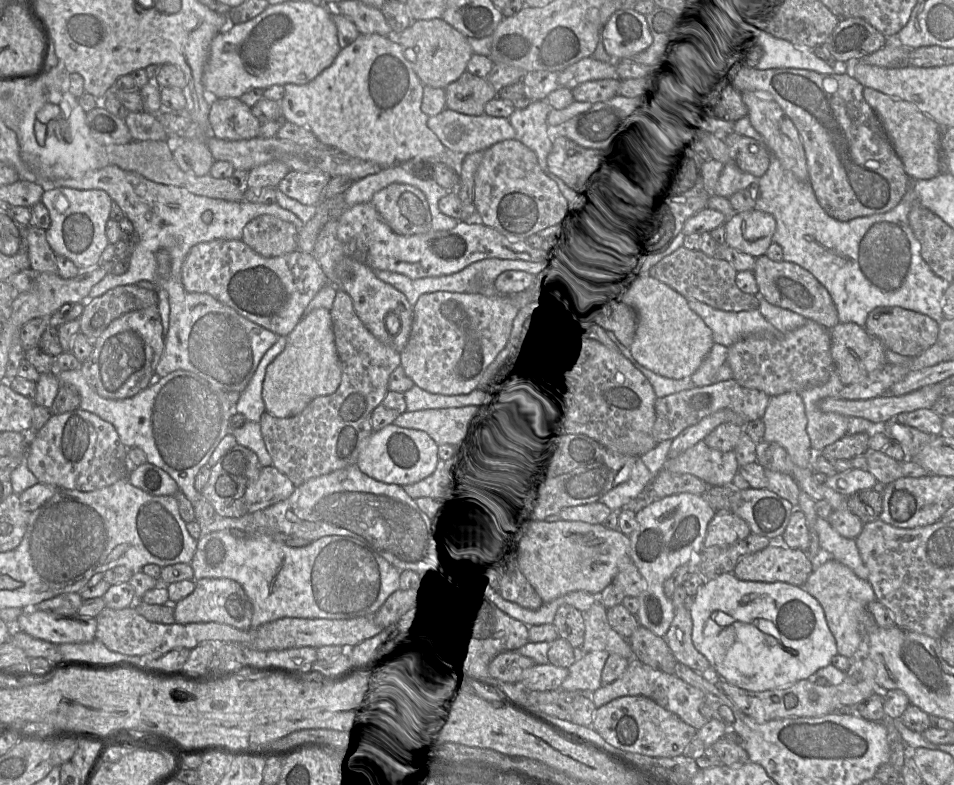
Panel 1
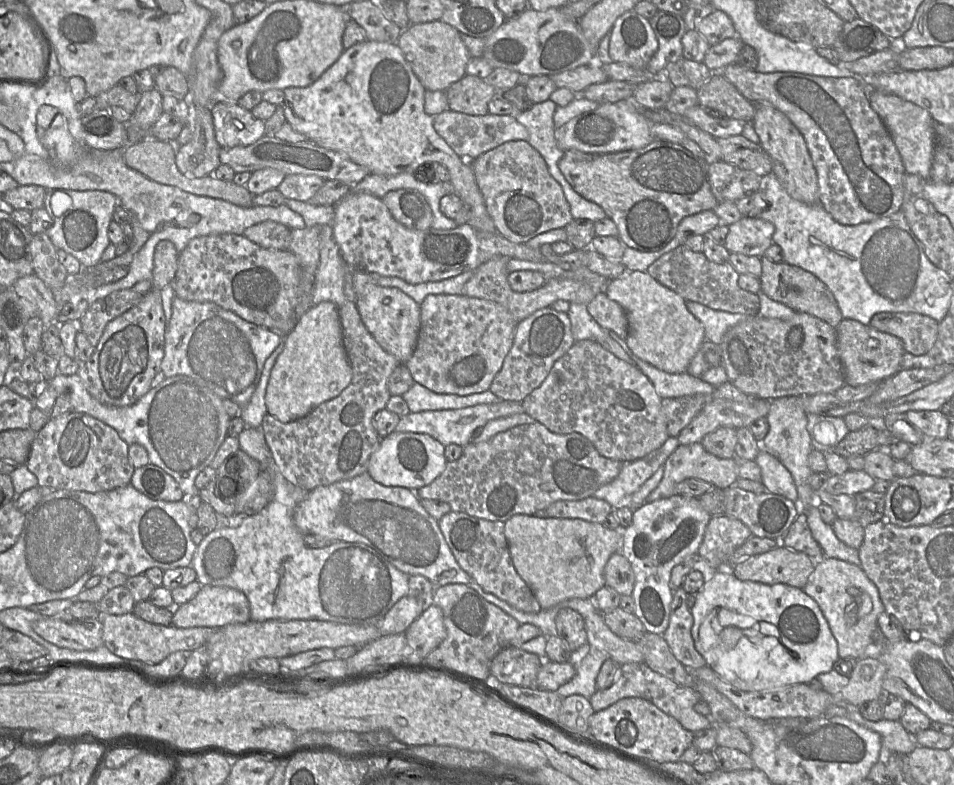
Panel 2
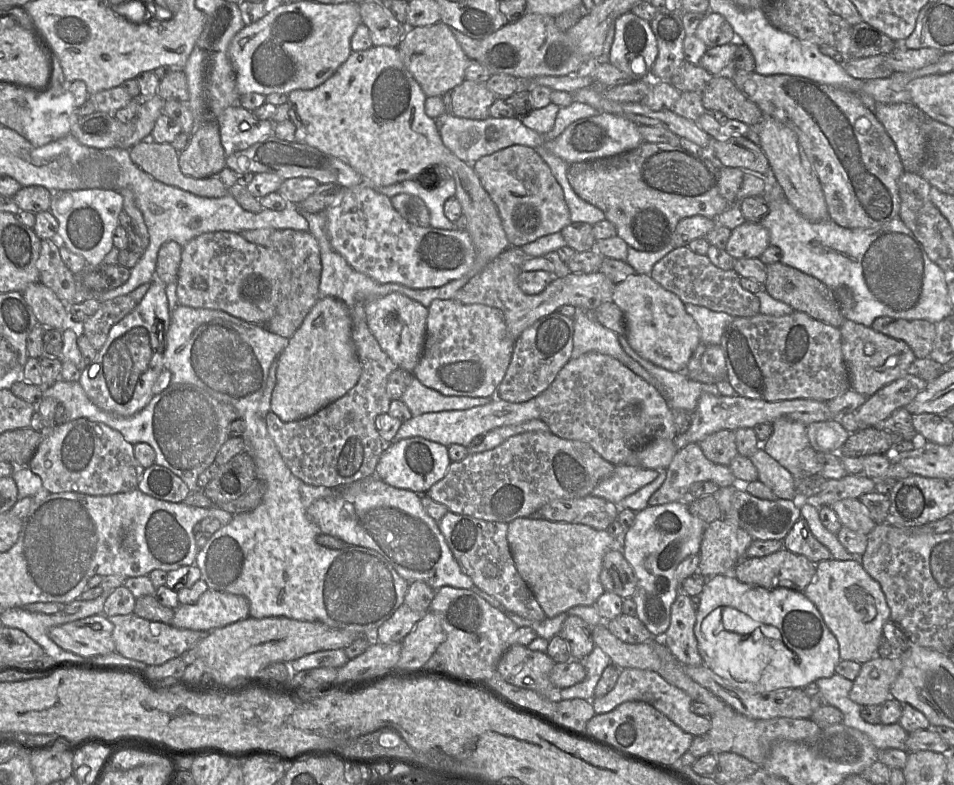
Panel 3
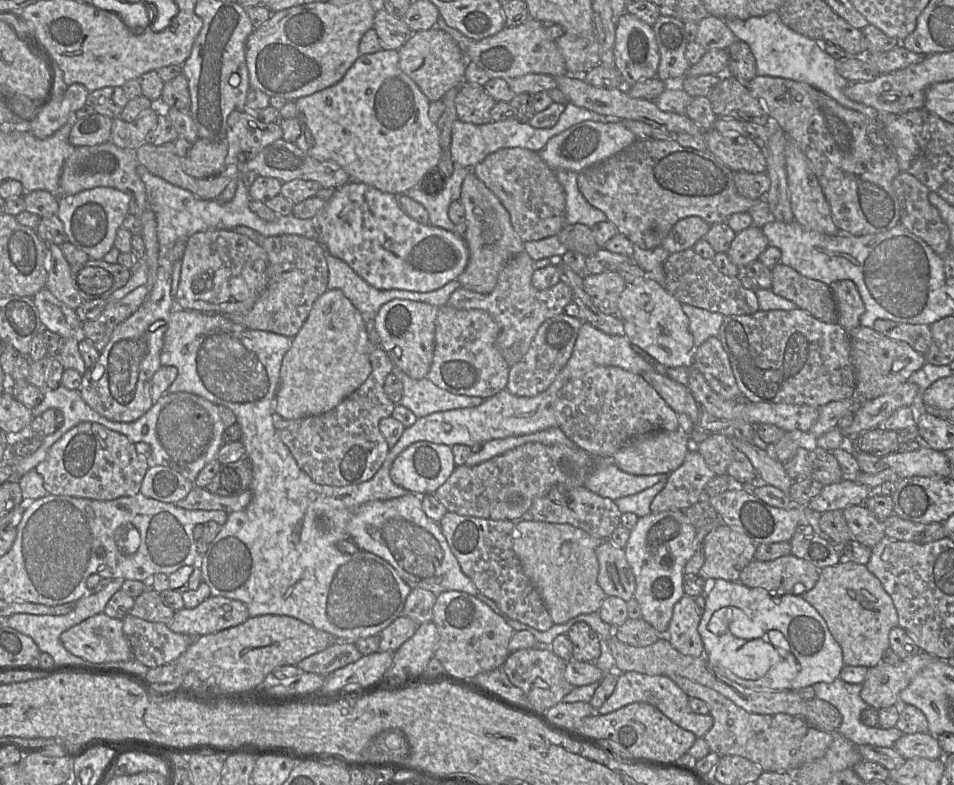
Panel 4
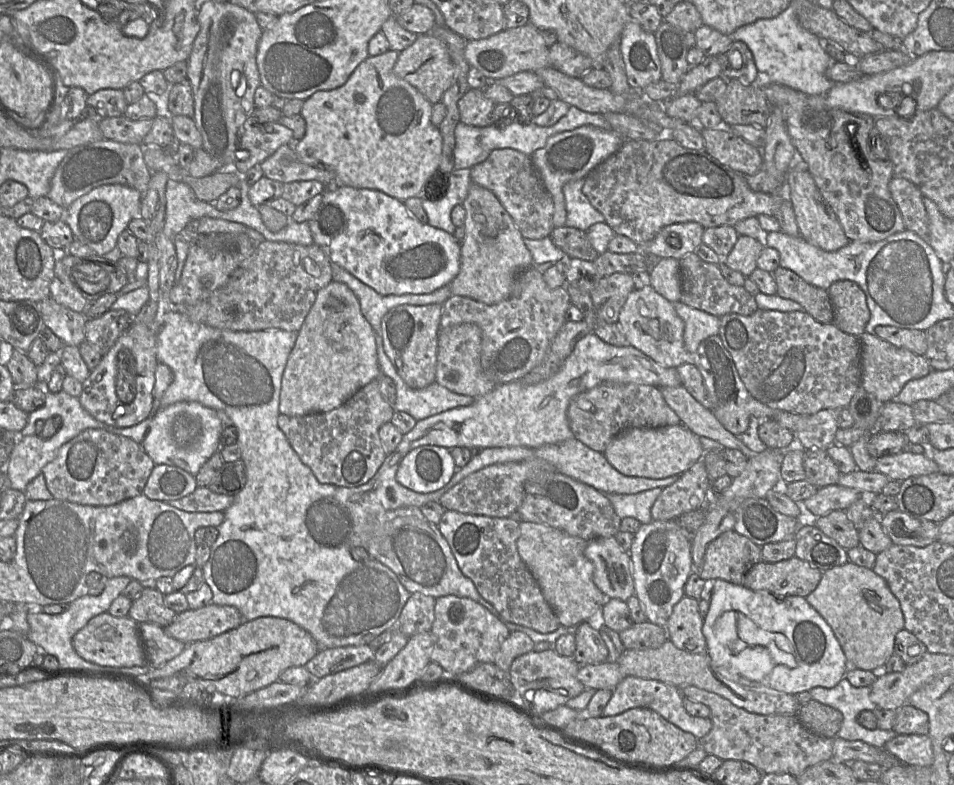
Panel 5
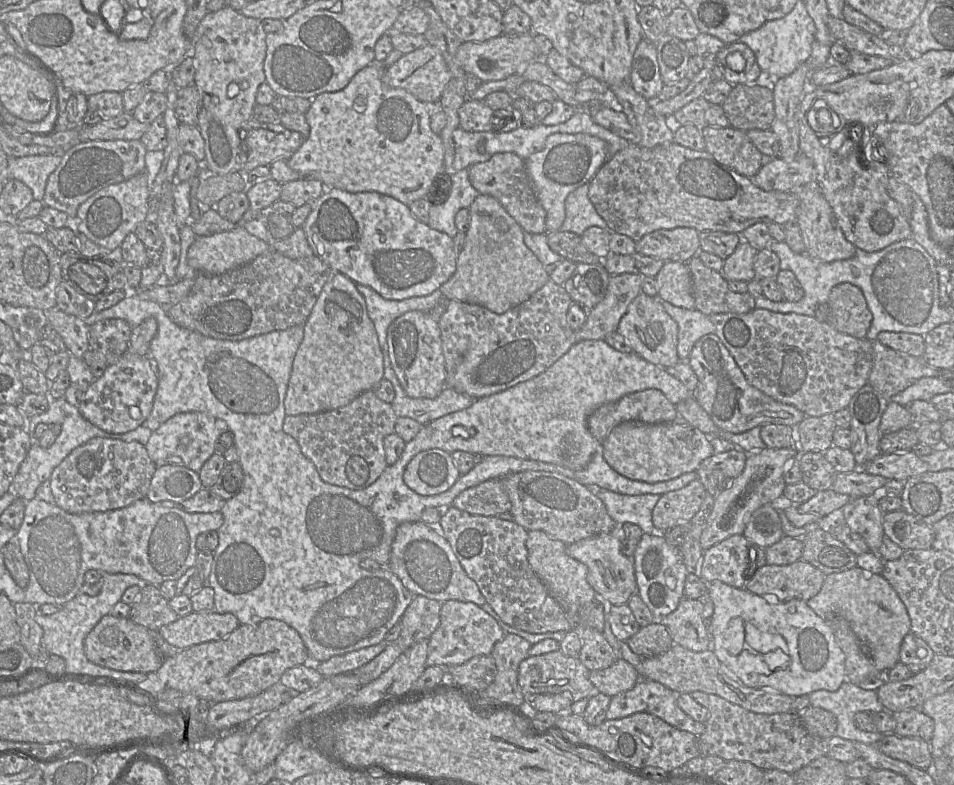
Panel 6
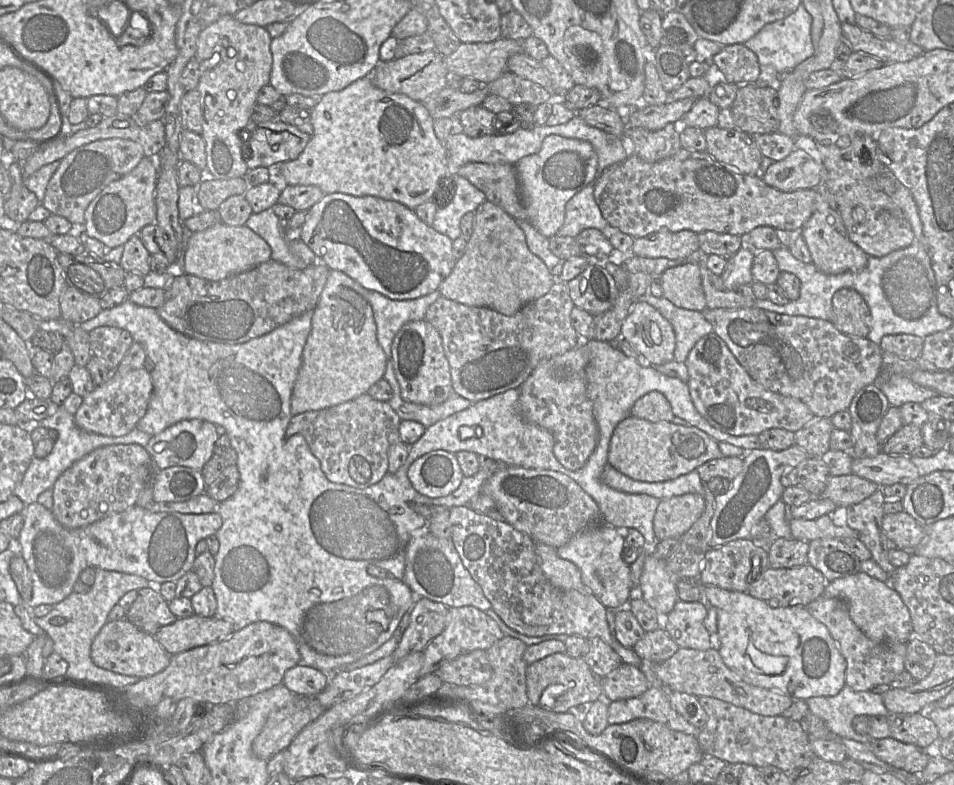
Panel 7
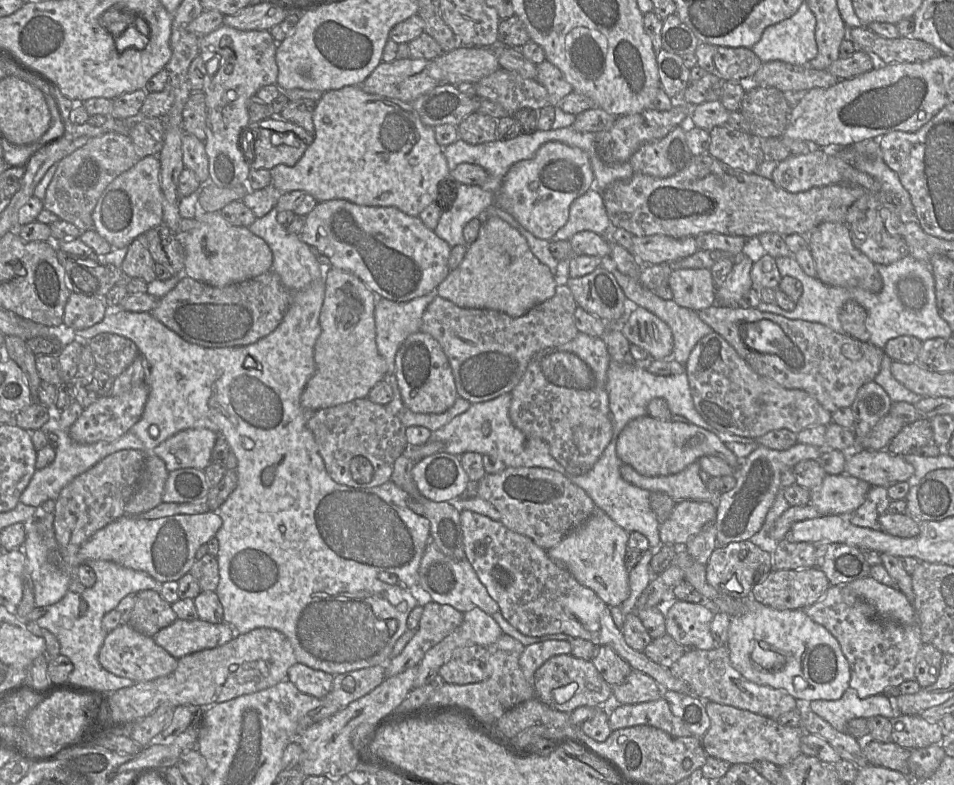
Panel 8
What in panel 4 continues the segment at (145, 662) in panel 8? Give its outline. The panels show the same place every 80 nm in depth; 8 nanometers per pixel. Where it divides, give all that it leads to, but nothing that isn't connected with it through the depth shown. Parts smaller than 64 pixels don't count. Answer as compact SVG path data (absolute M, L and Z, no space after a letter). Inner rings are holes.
M104 612L91 616L64 631L60 640L70 653L91 663L127 661L133 657L131 646L123 632L123 621Z

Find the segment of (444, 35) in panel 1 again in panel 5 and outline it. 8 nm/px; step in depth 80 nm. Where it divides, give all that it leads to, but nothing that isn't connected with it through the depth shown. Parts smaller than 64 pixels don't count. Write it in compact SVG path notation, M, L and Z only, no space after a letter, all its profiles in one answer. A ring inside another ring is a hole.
M431 33L418 35L415 42L399 52L393 67L394 74L415 87L431 104L441 101L451 86L454 67L444 44Z

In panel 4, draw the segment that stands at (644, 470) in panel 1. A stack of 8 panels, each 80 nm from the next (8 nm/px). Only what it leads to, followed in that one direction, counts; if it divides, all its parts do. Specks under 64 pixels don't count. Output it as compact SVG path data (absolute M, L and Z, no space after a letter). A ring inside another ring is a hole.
M594 457L593 469L585 480L584 486L602 497L617 500L637 494L661 480L667 480L667 474L633 475L618 468L611 459Z

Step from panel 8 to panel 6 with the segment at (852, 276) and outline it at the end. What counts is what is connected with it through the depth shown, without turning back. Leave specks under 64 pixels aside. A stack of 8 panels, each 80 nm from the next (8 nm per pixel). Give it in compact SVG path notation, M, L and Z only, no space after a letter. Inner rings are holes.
M815 182L800 187L797 191L799 207L797 224L805 244L806 253L824 262L846 260L856 253L856 246L849 242L840 228L837 218Z

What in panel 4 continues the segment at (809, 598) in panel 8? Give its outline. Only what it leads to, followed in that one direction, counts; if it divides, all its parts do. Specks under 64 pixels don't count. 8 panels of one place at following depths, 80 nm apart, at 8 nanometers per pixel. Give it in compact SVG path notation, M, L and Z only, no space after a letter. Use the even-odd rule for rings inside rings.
M793 554L769 561L751 561L740 573L739 582L774 594L804 596L817 584L820 569Z

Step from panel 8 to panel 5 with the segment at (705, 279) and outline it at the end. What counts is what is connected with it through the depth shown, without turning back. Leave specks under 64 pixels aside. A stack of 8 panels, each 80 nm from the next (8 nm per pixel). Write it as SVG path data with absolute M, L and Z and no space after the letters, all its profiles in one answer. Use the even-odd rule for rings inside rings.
M662 258L650 270L650 280L653 289L671 303L679 302L681 298L681 278L679 260Z

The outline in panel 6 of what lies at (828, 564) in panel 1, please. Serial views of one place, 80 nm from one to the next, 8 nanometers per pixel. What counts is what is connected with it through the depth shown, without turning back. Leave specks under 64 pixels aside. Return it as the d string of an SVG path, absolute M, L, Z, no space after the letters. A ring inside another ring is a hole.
M858 566L828 574L819 593L807 604L824 620L835 615L845 618L879 671L888 672L900 661L901 643L911 630L911 621L905 605L881 574Z

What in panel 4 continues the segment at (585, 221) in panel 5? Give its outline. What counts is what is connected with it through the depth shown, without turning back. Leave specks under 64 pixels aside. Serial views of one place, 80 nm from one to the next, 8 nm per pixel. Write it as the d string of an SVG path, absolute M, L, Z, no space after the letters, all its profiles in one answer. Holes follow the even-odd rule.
M560 169L555 173L565 192L566 224L579 223L591 228L595 224L607 220L605 213L593 207L579 191L576 172Z

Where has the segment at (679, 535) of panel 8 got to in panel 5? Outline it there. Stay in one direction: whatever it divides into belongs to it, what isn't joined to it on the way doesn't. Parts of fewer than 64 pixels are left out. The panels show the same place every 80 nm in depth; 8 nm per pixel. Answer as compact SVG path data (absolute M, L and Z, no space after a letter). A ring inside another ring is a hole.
M702 458L682 473L676 482L663 489L651 508L652 520L675 520L684 513L703 508L709 483Z

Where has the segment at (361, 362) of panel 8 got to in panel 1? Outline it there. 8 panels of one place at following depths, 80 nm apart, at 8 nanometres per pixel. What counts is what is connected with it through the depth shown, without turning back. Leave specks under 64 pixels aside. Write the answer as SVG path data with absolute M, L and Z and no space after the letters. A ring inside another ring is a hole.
M318 308L303 316L286 338L286 347L267 367L263 384L266 412L277 418L296 416L315 398L335 393L342 377L330 310Z

